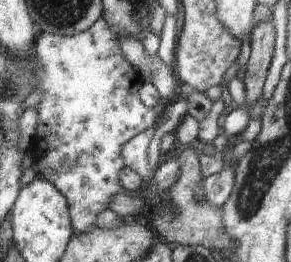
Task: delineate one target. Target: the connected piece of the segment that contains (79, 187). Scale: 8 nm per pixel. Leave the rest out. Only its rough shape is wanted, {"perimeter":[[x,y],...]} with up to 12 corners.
{"perimeter":[[105,19],[33,48],[39,176],[75,230],[153,127]]}

